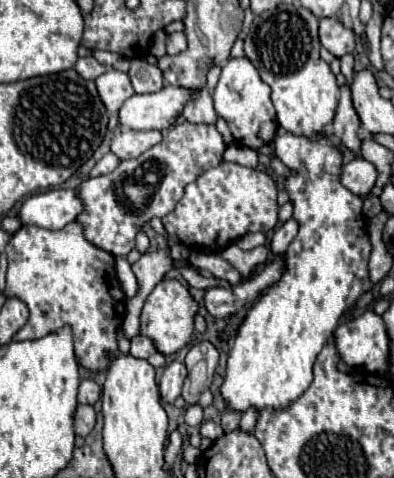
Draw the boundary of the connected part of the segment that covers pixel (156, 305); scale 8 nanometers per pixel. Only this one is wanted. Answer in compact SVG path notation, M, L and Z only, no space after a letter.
M177 280L159 282L143 304L141 336L147 336L149 340L153 340L157 352L161 352L163 356L171 356L177 350L181 350L183 346L187 346L187 342L191 340L193 316L195 314L197 314L197 304L189 296L185 286L181 286Z

